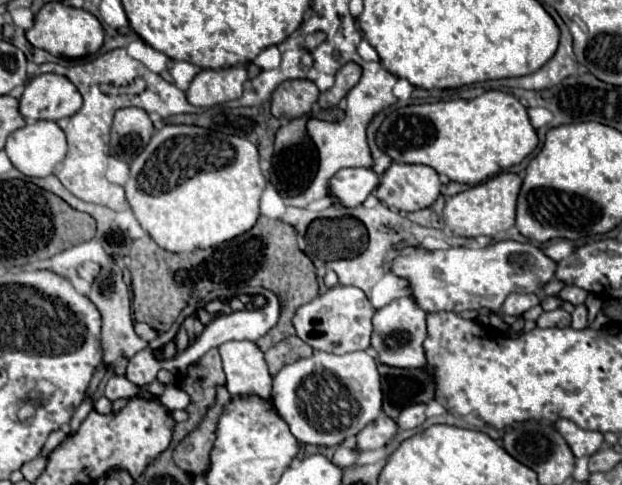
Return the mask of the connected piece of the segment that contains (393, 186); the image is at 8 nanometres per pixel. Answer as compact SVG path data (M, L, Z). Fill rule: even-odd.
M392 162L372 194L390 208L416 212L434 204L440 192L442 184L430 166Z

